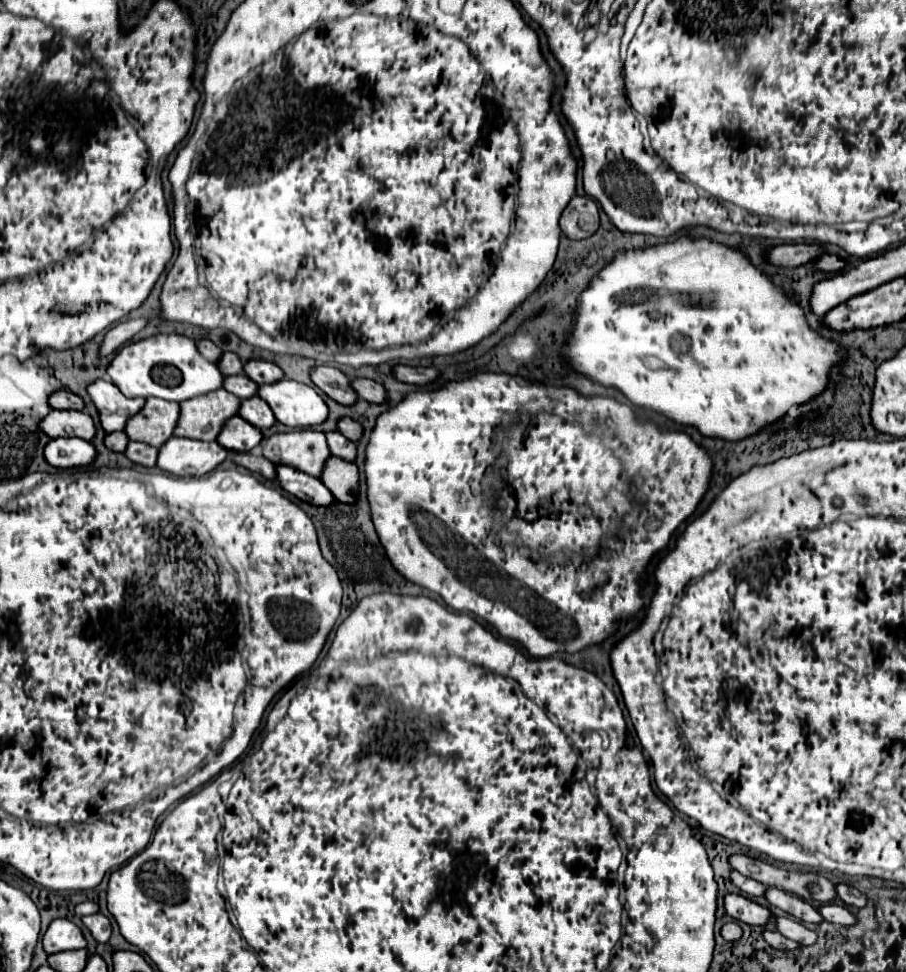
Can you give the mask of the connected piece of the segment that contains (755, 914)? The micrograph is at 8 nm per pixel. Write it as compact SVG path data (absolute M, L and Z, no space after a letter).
M729 893L729 895L725 897L725 909L727 909L727 913L729 913L733 919L743 921L743 923L747 923L747 925L763 927L763 925L767 925L767 923L773 919L773 913L771 913L767 907L755 903L755 901L749 899L749 897L737 895L737 893Z

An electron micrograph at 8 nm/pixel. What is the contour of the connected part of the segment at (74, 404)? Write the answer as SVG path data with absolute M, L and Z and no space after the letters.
M61 389L61 391L53 393L49 405L53 409L75 409L75 411L83 411L83 407L85 407L83 399L79 395L75 395L75 393L67 391L67 389Z

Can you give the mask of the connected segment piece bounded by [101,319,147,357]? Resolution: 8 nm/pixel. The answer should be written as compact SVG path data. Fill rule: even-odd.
M133 319L125 321L123 325L117 325L117 327L109 329L107 335L105 335L105 341L101 345L101 357L111 355L117 347L121 347L127 341L131 341L133 335L137 335L145 325L147 325L145 319Z

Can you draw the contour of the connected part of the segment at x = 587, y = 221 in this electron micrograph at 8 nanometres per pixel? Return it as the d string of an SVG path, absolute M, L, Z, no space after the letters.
M573 197L561 215L561 229L569 239L587 239L599 227L599 209L591 197Z

